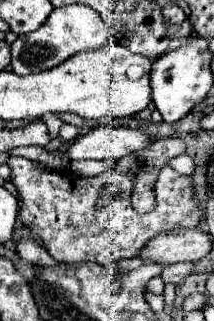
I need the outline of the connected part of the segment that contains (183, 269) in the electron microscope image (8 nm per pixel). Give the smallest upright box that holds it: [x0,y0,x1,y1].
[161,263,195,283]

